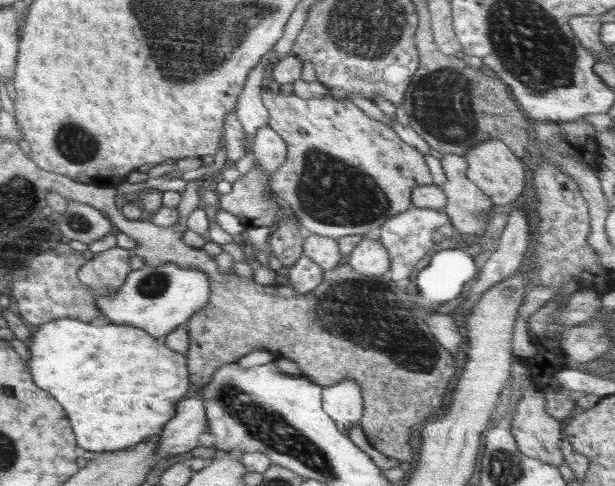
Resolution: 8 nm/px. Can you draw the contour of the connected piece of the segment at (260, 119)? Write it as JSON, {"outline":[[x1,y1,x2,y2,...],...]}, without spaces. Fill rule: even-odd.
{"outline":[[275,51,264,55,259,64,249,73,244,88,237,101,236,116,248,140,247,156,252,156,252,138,261,128,268,127,269,114,261,99,265,67]]}

